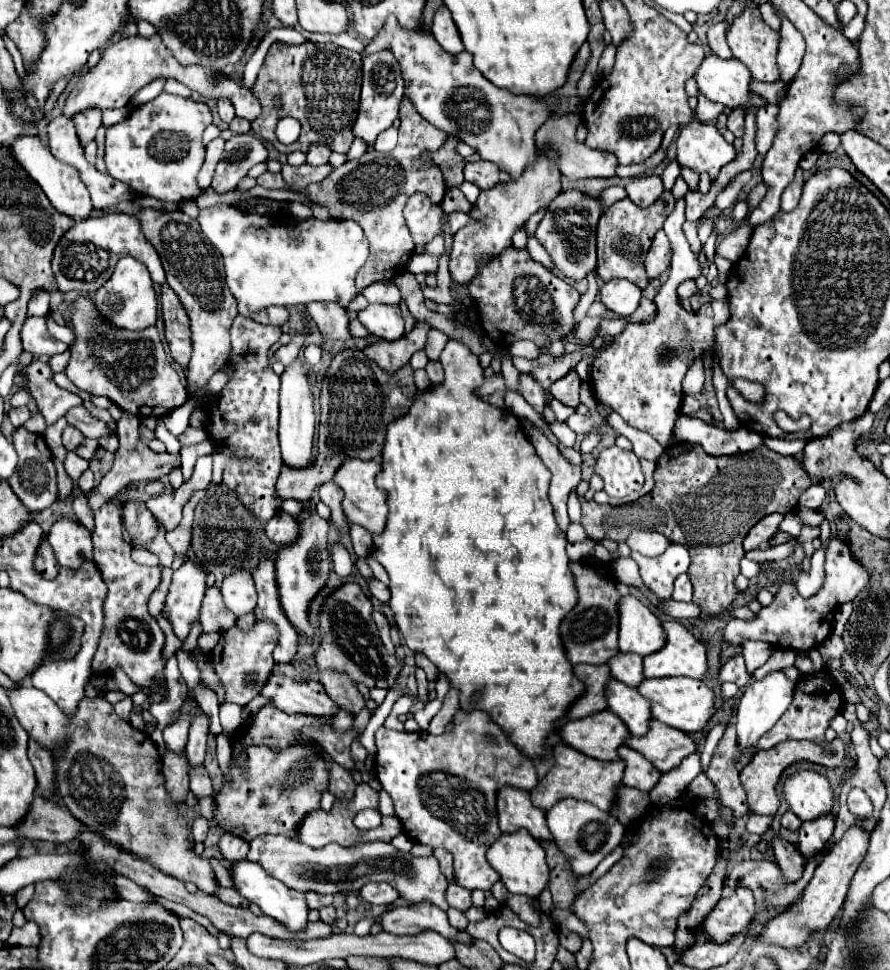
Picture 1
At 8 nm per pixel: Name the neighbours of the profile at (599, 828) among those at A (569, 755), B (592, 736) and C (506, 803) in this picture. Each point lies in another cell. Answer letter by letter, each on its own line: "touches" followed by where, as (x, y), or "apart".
A: touches (579, 800)
B: apart
C: touches (547, 826)

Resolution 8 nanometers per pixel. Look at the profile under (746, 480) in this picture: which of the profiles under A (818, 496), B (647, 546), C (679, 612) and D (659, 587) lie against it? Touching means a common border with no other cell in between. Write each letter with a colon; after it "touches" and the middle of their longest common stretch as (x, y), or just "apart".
A: touches (802, 492)
B: touches (649, 530)
C: touches (697, 606)
D: touches (687, 552)

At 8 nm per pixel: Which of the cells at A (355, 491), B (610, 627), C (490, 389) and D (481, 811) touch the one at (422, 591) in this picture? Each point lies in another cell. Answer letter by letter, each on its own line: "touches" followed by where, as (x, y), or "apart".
A: touches (385, 496)
B: touches (566, 614)
C: touches (487, 400)
D: touches (501, 728)

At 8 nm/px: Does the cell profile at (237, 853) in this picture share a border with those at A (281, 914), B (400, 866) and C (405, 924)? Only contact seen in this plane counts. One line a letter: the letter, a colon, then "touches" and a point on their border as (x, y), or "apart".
A: touches (237, 861)
B: touches (248, 849)
C: apart

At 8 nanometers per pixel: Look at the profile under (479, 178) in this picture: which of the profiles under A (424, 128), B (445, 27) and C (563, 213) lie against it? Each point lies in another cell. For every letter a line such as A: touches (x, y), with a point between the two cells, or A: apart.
A: apart
B: apart
C: apart

